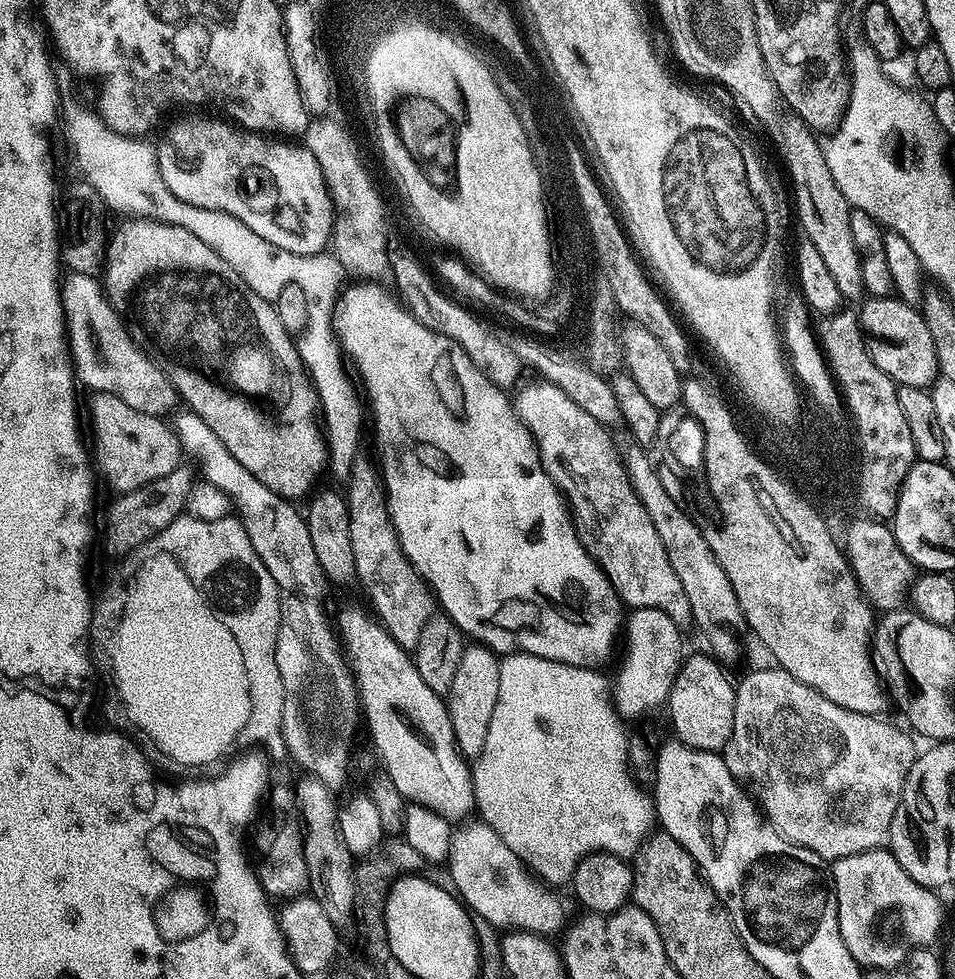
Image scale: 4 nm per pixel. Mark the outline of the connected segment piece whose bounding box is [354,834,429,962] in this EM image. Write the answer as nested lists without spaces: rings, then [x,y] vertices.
[[[388,834],[380,841],[378,847],[367,852],[365,856],[359,857],[354,867],[356,869],[356,893],[354,894],[356,936],[364,943],[370,959],[377,962],[390,960],[392,951],[388,945],[384,917],[384,903],[388,897],[388,891],[400,876],[423,873],[429,867],[429,862],[426,858],[422,858],[422,854],[418,854],[418,850],[414,850],[414,846],[410,846],[410,842],[404,840],[403,835]]]

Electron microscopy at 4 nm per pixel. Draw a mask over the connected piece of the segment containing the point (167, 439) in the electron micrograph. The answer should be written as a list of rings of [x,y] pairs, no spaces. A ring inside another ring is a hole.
[[[92,392],[89,397],[88,420],[92,423],[90,456],[99,479],[101,476],[113,488],[113,493],[133,492],[158,478],[166,478],[166,474],[181,467],[180,439],[167,419],[142,414],[142,410],[126,406],[122,398],[109,392]]]

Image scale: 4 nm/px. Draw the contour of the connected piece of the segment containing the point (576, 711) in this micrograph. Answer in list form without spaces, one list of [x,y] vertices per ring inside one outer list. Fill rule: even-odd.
[[[513,652],[500,660],[498,706],[494,706],[494,718],[490,722],[490,734],[486,740],[484,753],[478,758],[472,773],[472,785],[476,791],[475,811],[479,819],[489,824],[494,834],[498,834],[498,838],[502,838],[502,842],[506,842],[506,846],[510,846],[510,850],[518,854],[518,858],[524,863],[529,873],[535,874],[548,886],[567,885],[571,881],[578,862],[582,862],[582,858],[586,858],[591,852],[609,852],[625,858],[635,856],[640,843],[650,835],[654,828],[653,797],[644,795],[647,793],[637,786],[629,772],[628,741],[630,736],[629,733],[624,733],[623,726],[625,725],[622,723],[622,718],[617,715],[616,707],[612,702],[609,677],[604,677],[602,673],[603,671],[595,668],[570,666],[541,656],[531,656],[525,652]]]

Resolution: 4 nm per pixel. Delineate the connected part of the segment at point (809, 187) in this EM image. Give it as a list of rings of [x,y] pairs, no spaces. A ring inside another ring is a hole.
[[[803,123],[789,130],[784,144],[784,164],[788,167],[787,179],[794,194],[794,216],[802,227],[803,235],[817,248],[822,262],[830,270],[838,290],[842,290],[845,301],[859,301],[865,295],[862,282],[862,264],[860,255],[854,246],[854,234],[850,234],[850,207],[847,198],[838,190],[838,182],[834,182],[834,174],[830,174],[830,166],[826,166],[826,158],[821,141],[814,135],[813,129]]]

